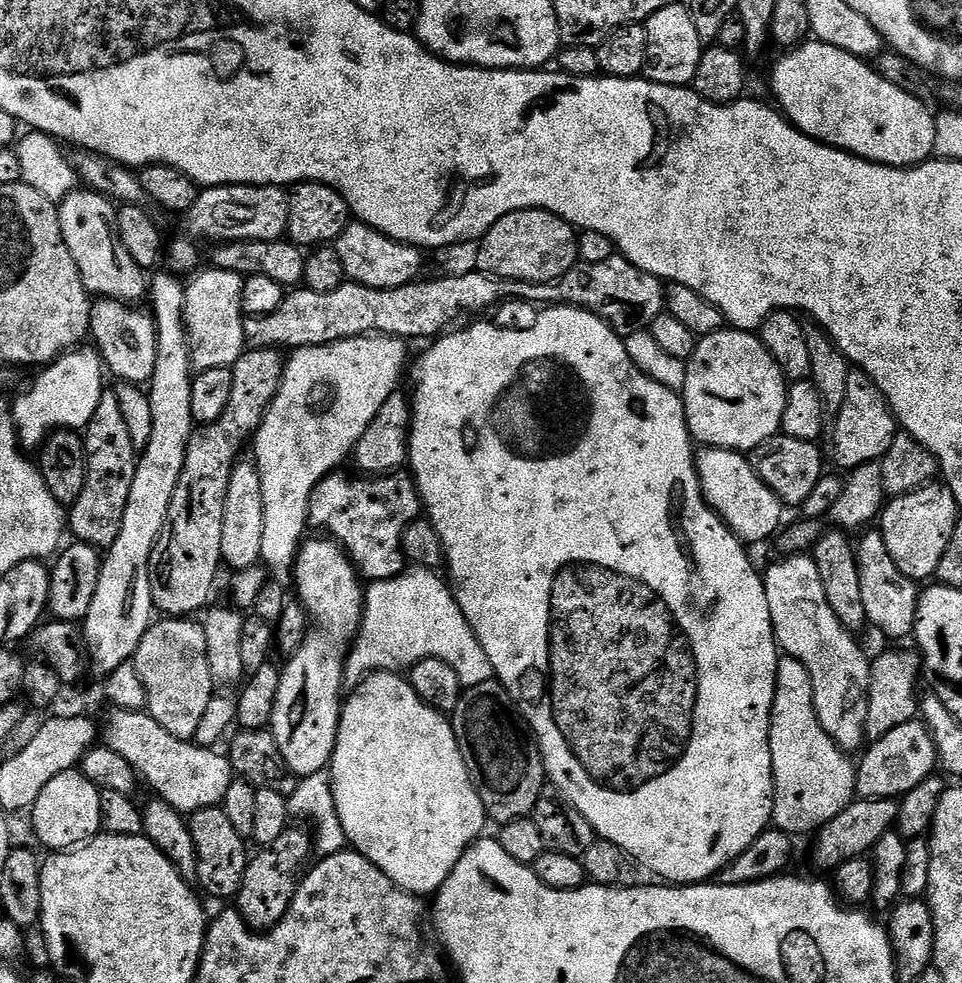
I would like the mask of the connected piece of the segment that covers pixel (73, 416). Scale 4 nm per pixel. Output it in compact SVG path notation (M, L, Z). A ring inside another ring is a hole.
M80 346L71 352L64 353L50 365L51 371L64 373L56 380L56 389L44 380L40 388L32 384L11 405L12 421L16 423L16 436L20 447L25 450L39 449L44 441L57 430L83 430L87 428L90 418L94 418L102 394L106 391L104 376L106 369L100 359L100 353L92 346Z

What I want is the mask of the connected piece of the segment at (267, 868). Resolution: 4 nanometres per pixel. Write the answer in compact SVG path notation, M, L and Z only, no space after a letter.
M289 826L282 838L278 838L278 842L263 845L259 851L257 856L255 853L249 859L242 886L234 897L234 904L249 928L257 934L263 934L283 918L292 904L302 869L309 863L308 855L312 856L314 852L314 836L309 829L307 832L304 828Z

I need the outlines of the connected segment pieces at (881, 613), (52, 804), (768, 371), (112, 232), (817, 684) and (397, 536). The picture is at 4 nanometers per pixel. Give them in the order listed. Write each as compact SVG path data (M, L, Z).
M868 531L854 544L858 562L858 582L862 585L862 606L866 606L866 618L873 629L876 627L882 635L889 636L892 640L904 640L907 636L909 639L916 631L921 589L917 581L906 578L906 574L898 570L894 558L890 558L886 538L882 538L880 531Z
M73 770L58 774L58 778L50 778L42 794L33 802L32 828L36 836L48 850L71 850L87 844L93 836L101 831L100 827L100 794L101 789L90 782L83 772Z
M728 326L722 332L701 336L697 339L694 354L686 363L688 369L682 399L688 432L697 445L704 448L728 448L731 452L748 454L781 431L780 423L786 410L790 384L784 379L778 362L774 362L759 335Z
M77 190L59 201L58 207L66 250L70 250L70 258L74 258L74 266L78 266L78 274L82 274L88 293L96 298L120 300L131 306L140 302L143 296L145 299L150 292L150 280L145 269L140 268L138 262L130 258L126 246L122 246L116 221L117 205L99 192Z
M792 554L780 559L784 560L770 565L768 572L763 573L766 602L770 602L770 618L777 645L783 655L792 656L806 666L822 730L826 730L826 734L830 734L830 738L834 738L837 746L845 752L859 753L866 744L864 723L870 686L869 657L864 657L863 650L856 645L857 637L844 628L834 610L830 610L822 577L818 575L818 566L811 555Z
M337 470L327 476L310 494L310 506L308 507L308 527L315 530L321 528L321 533L327 534L336 543L341 544L352 563L356 565L356 571L365 581L393 580L405 571L406 561L402 546L402 536L406 526L414 522L421 515L422 505L420 491L416 489L416 482L407 471L397 470L391 474L377 476L375 478L360 478L355 480L352 476L343 476L343 471Z

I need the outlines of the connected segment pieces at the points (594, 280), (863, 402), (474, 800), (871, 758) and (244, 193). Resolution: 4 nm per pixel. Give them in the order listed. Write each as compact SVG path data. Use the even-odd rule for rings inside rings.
M619 254L606 258L606 262L576 263L573 268L566 270L562 278L549 284L527 284L521 280L497 280L485 272L471 270L461 276L440 276L437 280L421 279L415 284L398 286L394 290L374 290L370 286L362 286L345 282L339 284L330 294L318 294L314 290L300 286L285 295L282 306L274 310L274 314L265 316L250 316L244 321L244 342L249 349L275 348L277 350L295 350L297 348L313 348L319 344L333 344L335 340L345 340L355 336L397 336L405 342L413 342L419 336L439 338L469 322L475 321L487 308L500 304L504 299L525 300L528 304L539 306L567 306L570 308L585 308L593 312L599 320L604 320L622 338L630 334L647 332L651 329L654 318L664 313L665 281L654 274L642 271L630 263L625 256Z
M854 370L850 374L850 378L848 379L848 385L846 386L846 402L842 402L842 410L838 410L834 417L834 423L836 425L831 425L830 428L830 436L832 432L832 456L830 452L830 460L837 464L840 468L845 468L845 470L851 470L857 468L858 466L862 466L863 464L875 464L886 454L886 450L890 450L890 442L894 442L894 438L896 437L896 433L898 431L898 421L896 416L892 413L892 407L888 404L887 398L882 394L882 390L878 390L878 386L874 383L870 377L868 377L864 372L859 370Z
M373 672L366 677L358 687L351 689L352 696L343 701L340 709L340 725L336 735L336 749L332 755L330 771L332 774L332 788L334 802L337 804L337 816L341 826L345 830L347 843L355 851L361 852L386 878L390 878L398 885L403 892L411 892L413 896L421 898L431 897L440 891L440 888L450 878L454 866L462 858L462 854L470 845L476 843L485 835L484 824L486 825L486 813L482 806L482 798L476 787L472 785L470 774L466 770L466 762L460 753L460 747L456 741L456 731L452 729L449 717L443 712L436 712L429 704L422 702L418 694L408 685L403 675L395 672Z
M919 718L902 726L894 726L894 730L886 734L886 738L871 741L860 758L860 764L858 760L856 768L856 790L864 798L905 796L910 790L914 790L914 786L918 786L918 782L927 780L938 768L934 738L924 721Z
M221 184L219 188L204 188L186 214L188 228L211 242L278 240L288 231L288 197L280 186Z

